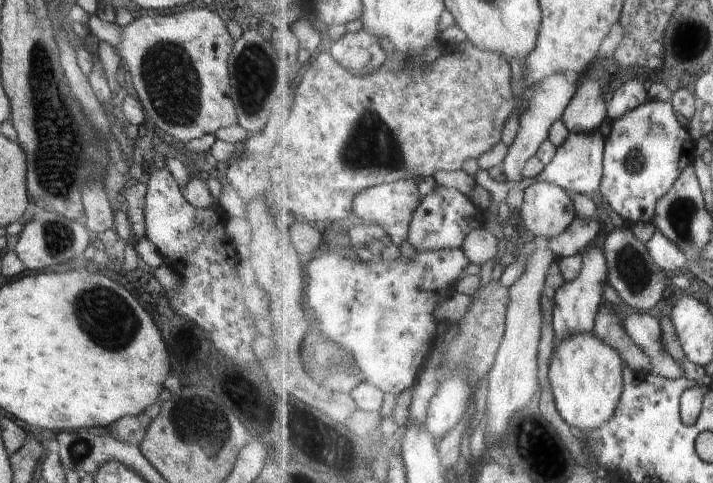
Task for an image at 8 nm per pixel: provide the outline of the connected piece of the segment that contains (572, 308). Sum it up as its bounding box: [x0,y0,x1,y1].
[554,246,609,342]

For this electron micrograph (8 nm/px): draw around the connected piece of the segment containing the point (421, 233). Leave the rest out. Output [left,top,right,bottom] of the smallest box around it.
[409,186,484,250]

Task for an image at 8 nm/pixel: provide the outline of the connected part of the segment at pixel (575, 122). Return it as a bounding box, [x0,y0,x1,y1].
[562,73,610,133]

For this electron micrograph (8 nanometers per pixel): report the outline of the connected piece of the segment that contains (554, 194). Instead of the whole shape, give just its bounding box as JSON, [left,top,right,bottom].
[520,180,578,242]

